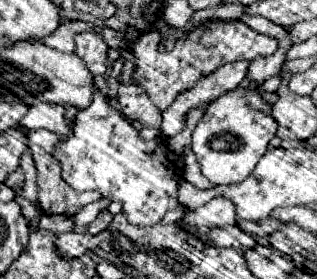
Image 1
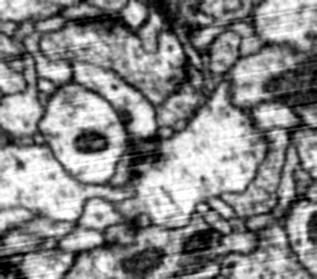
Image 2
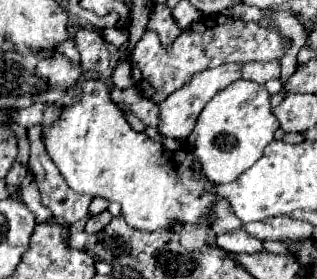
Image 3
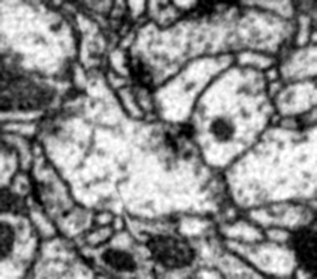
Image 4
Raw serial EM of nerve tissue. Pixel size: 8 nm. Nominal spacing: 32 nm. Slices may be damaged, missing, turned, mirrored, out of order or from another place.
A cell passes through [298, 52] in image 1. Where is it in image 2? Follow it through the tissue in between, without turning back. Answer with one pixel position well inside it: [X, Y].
[1, 43]

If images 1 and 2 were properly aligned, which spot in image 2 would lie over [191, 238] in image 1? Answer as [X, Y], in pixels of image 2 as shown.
[125, 238]

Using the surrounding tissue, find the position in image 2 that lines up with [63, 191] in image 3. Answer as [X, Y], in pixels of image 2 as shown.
[253, 191]

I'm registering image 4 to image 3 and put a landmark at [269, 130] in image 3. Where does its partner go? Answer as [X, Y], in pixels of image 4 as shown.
[266, 117]

